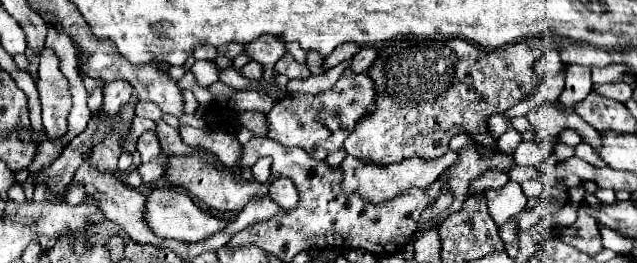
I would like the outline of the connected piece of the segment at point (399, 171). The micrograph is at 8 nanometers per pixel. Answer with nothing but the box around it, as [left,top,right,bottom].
[341,151,459,205]

